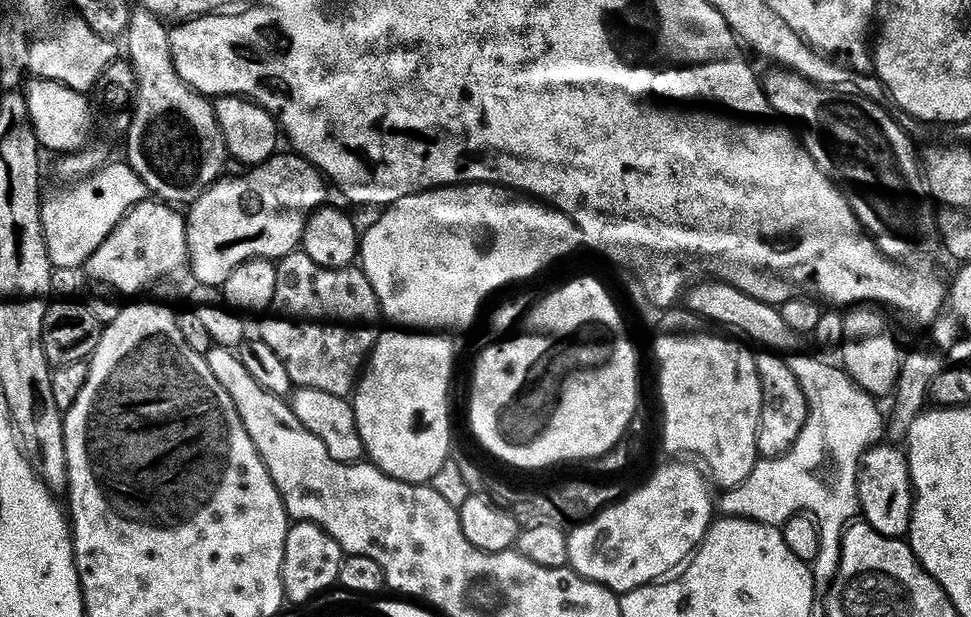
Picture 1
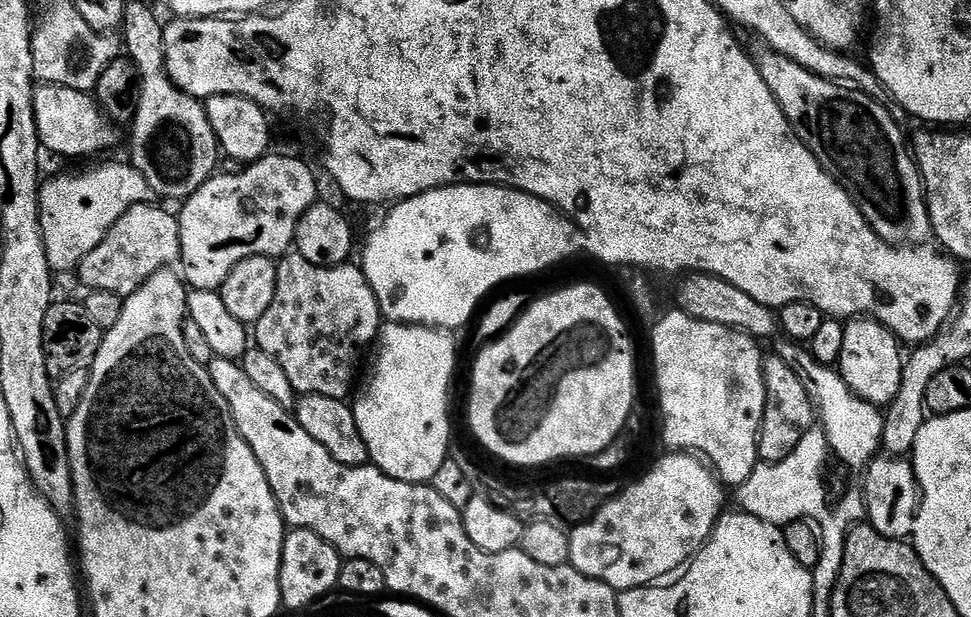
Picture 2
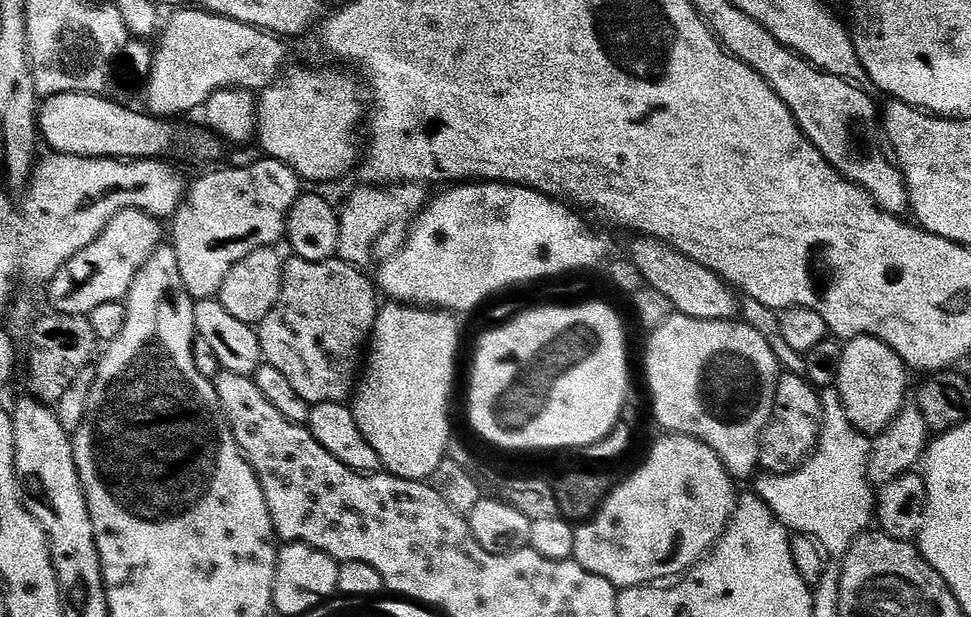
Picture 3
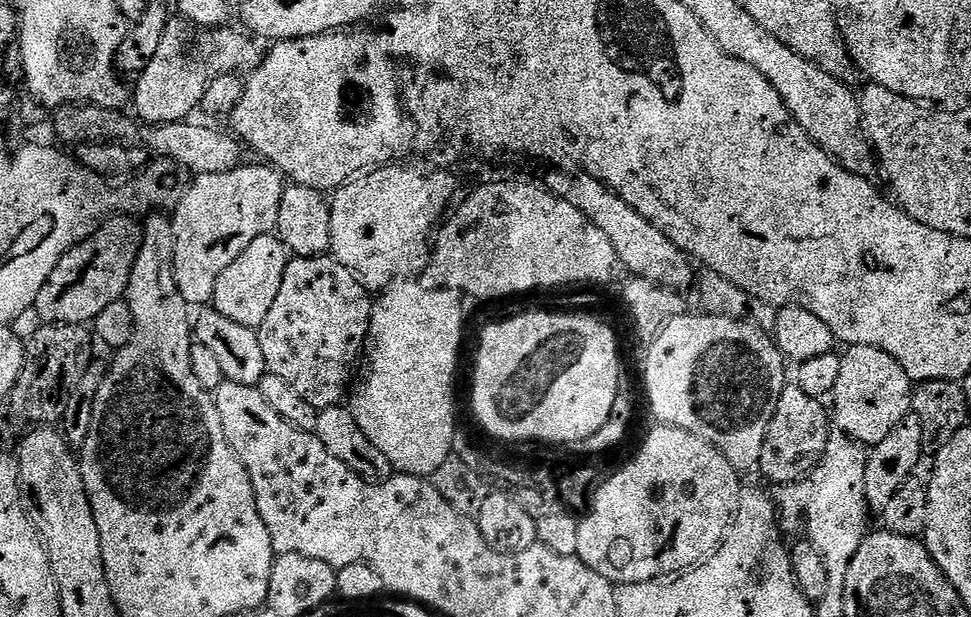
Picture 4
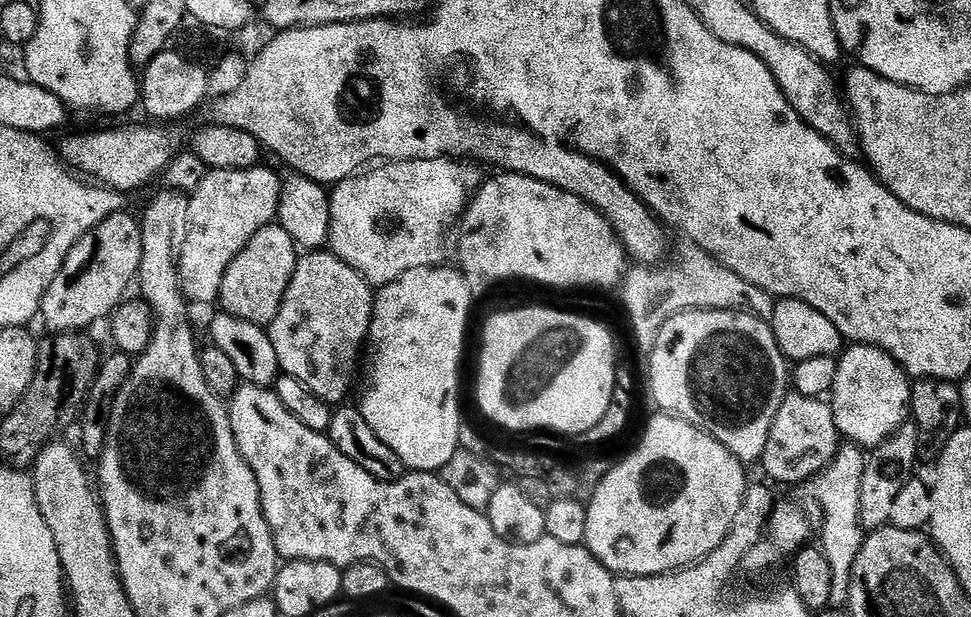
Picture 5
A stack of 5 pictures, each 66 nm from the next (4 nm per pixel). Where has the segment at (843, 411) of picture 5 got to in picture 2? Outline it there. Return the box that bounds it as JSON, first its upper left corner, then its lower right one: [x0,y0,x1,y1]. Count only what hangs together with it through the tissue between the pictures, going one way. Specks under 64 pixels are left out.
[838,318,905,406]

